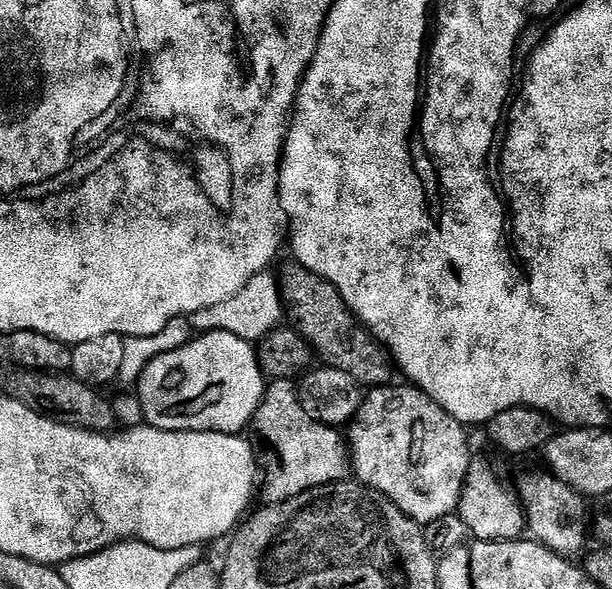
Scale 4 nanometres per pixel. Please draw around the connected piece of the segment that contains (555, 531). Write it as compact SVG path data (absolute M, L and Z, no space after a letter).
M550 472L543 473L524 474L520 483L514 486L519 502L524 507L527 533L547 550L561 554L569 560L575 559L575 554L585 553L584 545L588 542L588 534L590 538L589 527L588 530L584 527L584 517L588 514L589 503L583 494L562 484Z

